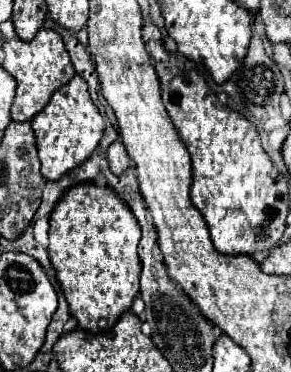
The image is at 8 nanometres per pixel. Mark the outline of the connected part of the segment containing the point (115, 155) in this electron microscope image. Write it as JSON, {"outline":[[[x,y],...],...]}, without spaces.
{"outline":[[[118,139],[118,141],[114,141],[114,143],[108,147],[106,155],[108,155],[110,171],[112,171],[114,175],[122,175],[122,173],[124,173],[124,169],[130,165],[128,151],[126,151],[126,147],[122,145],[122,141],[120,141],[120,139]]]}

